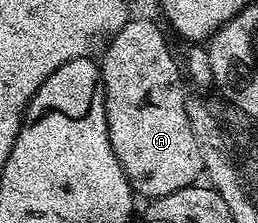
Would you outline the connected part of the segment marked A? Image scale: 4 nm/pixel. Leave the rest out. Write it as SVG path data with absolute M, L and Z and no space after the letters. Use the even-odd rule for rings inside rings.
M131 18L116 34L110 36L105 44L104 50L100 55L100 66L102 69L102 87L106 91L106 120L110 123L110 140L112 141L112 149L116 153L116 161L120 161L120 165L124 169L124 173L128 177L130 187L134 190L135 196L141 197L143 200L149 201L159 199L168 193L176 193L176 189L184 189L191 186L195 182L194 179L203 174L202 161L200 152L196 147L196 139L192 135L192 128L188 123L188 116L185 113L185 97L187 88L182 88L184 84L184 75L180 70L180 63L174 60L174 55L170 52L170 47L166 44L165 35L158 29L157 25L150 19Z

